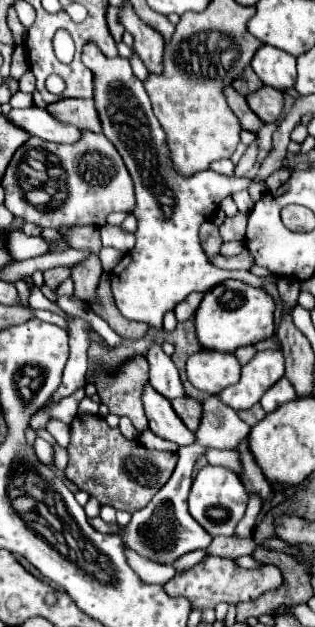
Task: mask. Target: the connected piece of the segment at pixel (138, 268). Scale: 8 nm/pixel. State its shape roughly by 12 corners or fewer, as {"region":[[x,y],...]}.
{"region":[[94,43],[102,131],[134,181],[136,247],[110,273],[126,319],[250,271],[210,265],[198,229],[250,181],[180,175],[144,85]]}

